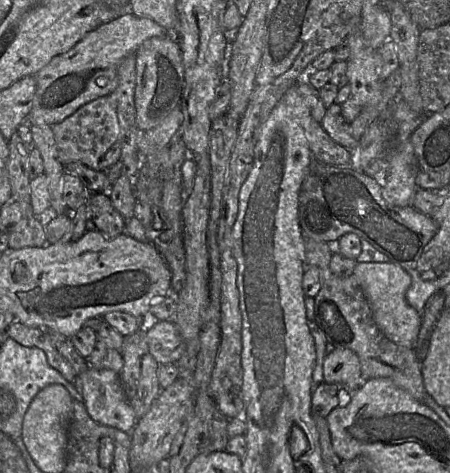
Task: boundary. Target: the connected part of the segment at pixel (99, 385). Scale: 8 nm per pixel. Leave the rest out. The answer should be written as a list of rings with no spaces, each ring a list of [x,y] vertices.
[[[90,366],[77,377],[91,418],[100,424],[131,433],[138,419],[125,396],[120,374]]]

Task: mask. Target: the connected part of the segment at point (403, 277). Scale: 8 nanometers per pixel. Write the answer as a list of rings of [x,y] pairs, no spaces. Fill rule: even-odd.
[[[356,262],[352,276],[363,290],[380,331],[394,343],[414,348],[422,317],[406,301],[406,292],[412,282],[408,272],[392,262]]]

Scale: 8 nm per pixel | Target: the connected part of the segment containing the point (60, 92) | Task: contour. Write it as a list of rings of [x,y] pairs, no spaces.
[[[126,13],[87,33],[70,50],[54,57],[35,74],[36,93],[26,118],[30,125],[54,125],[72,115],[81,106],[111,94],[119,84],[118,68],[147,39],[167,36],[154,20]]]

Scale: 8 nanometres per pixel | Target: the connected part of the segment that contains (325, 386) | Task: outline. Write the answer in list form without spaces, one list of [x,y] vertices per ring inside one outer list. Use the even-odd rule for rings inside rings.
[[[322,382],[316,385],[312,391],[312,415],[326,418],[333,409],[345,407],[349,404],[361,384],[349,386]]]

